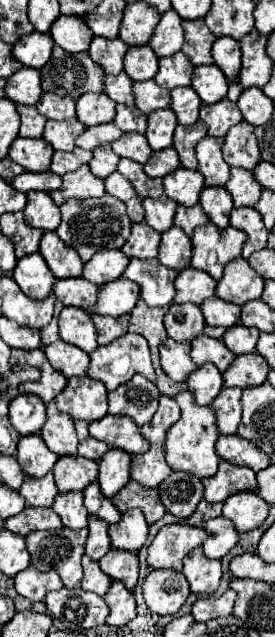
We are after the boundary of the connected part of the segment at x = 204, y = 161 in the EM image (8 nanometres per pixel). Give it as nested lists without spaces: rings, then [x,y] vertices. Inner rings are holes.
[[[207,135],[195,147],[197,161],[199,161],[199,171],[203,173],[207,187],[221,187],[231,177],[229,175],[229,165],[225,163],[225,159],[221,155],[223,143],[225,143],[223,137]]]

